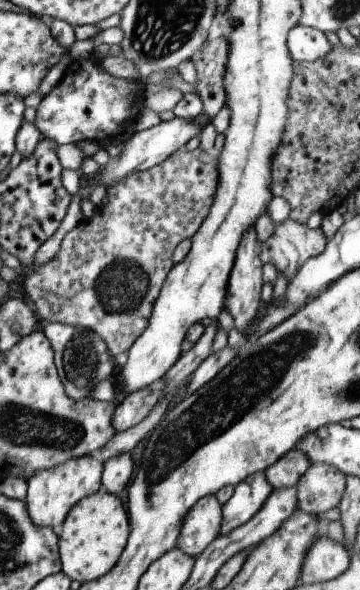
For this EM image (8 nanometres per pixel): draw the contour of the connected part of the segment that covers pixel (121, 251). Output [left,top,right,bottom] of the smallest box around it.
[25,148,218,366]

